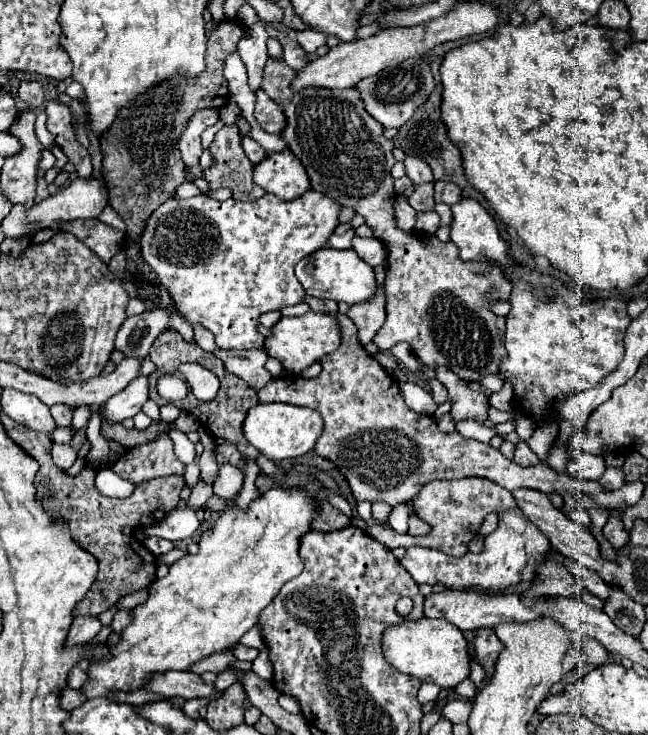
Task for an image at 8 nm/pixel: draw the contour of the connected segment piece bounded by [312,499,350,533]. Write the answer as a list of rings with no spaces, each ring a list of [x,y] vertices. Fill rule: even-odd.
[[[322,499],[322,511],[320,511],[320,515],[312,521],[312,529],[322,531],[322,533],[330,533],[330,531],[344,529],[346,525],[350,525],[350,519],[348,519],[346,515],[342,515],[340,511],[332,509],[332,507],[328,505],[328,501]]]

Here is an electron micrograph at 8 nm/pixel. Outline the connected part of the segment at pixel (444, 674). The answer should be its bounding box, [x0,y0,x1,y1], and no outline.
[380,617,470,687]

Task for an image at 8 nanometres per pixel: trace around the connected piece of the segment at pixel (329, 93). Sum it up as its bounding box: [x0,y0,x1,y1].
[262,57,512,381]

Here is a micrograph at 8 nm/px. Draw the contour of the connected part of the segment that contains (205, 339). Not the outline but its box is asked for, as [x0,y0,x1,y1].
[186,321,220,353]

